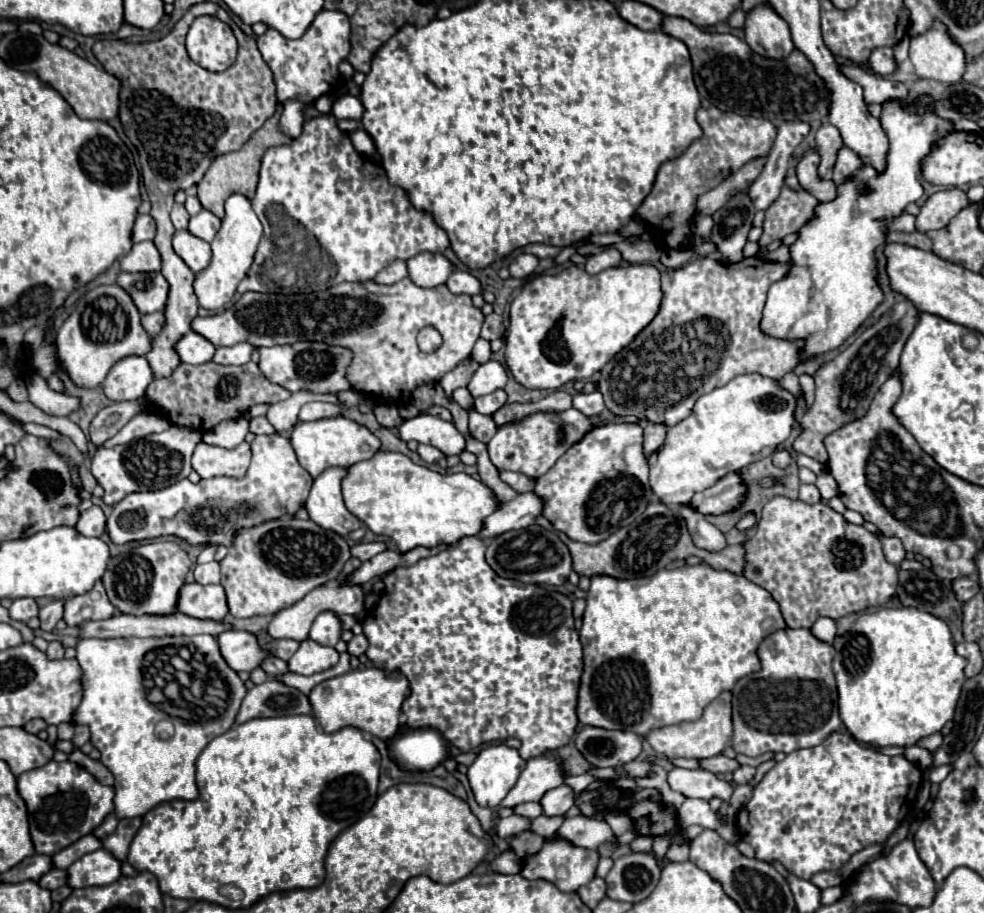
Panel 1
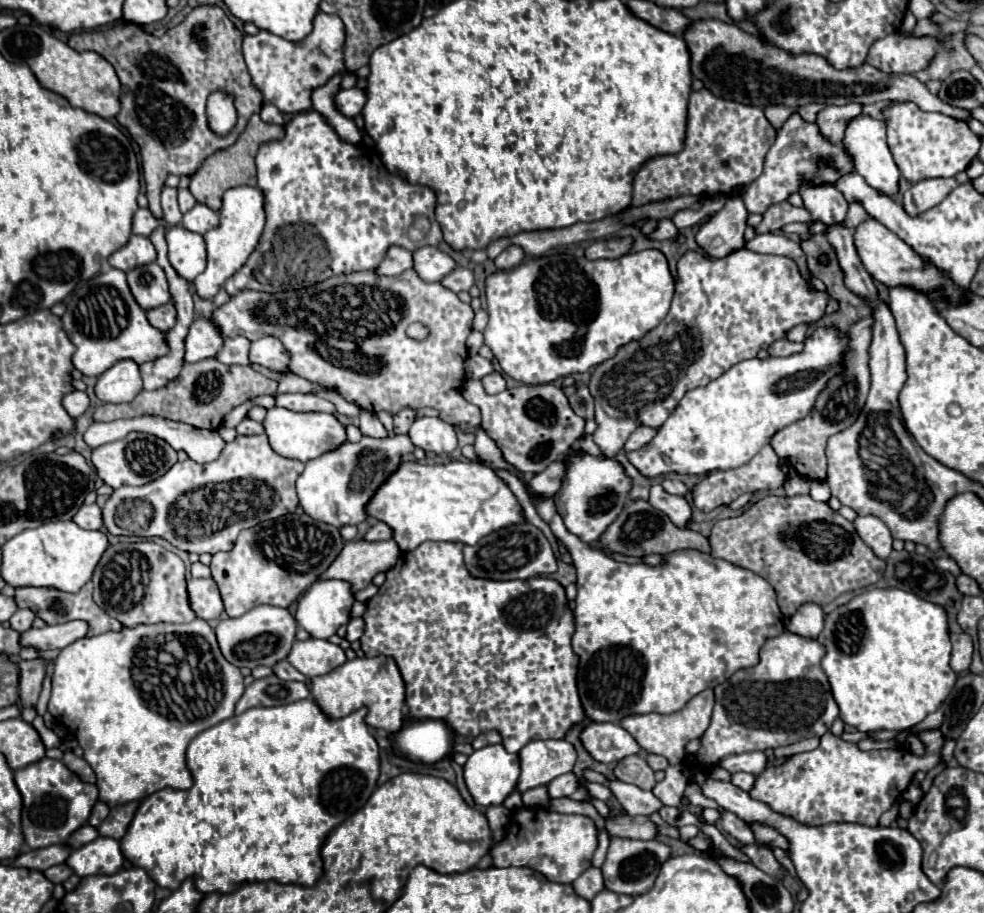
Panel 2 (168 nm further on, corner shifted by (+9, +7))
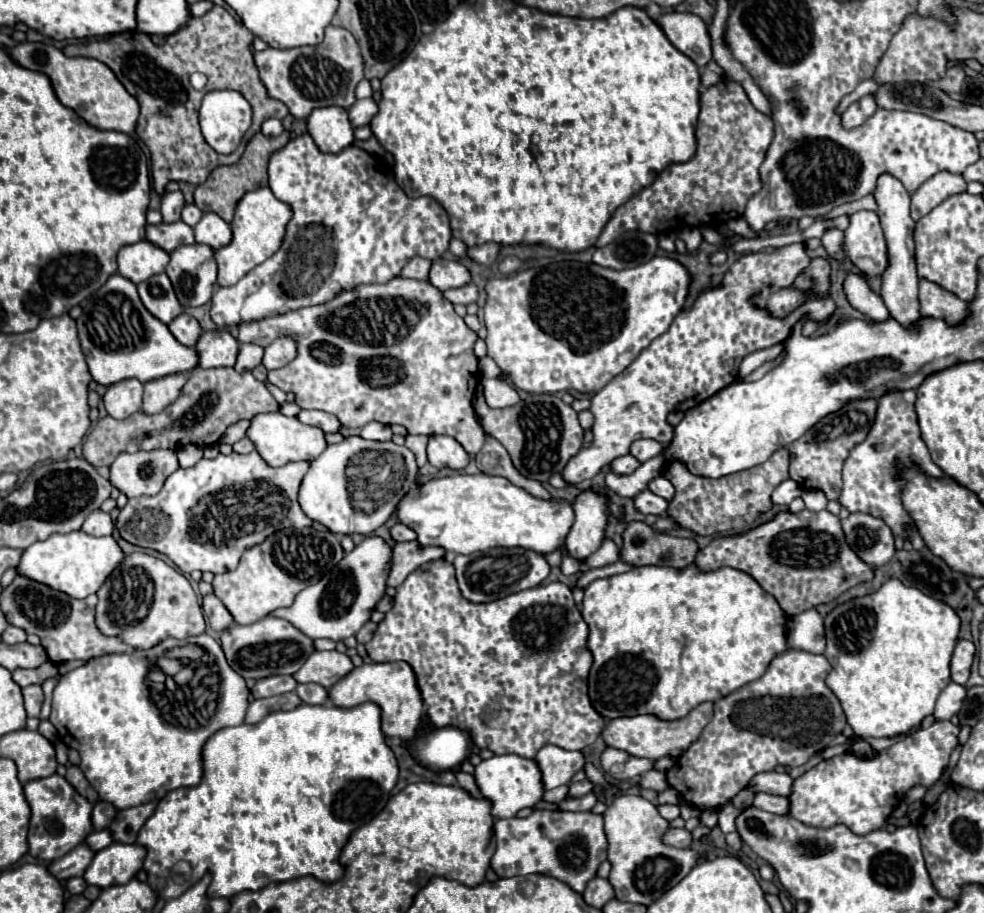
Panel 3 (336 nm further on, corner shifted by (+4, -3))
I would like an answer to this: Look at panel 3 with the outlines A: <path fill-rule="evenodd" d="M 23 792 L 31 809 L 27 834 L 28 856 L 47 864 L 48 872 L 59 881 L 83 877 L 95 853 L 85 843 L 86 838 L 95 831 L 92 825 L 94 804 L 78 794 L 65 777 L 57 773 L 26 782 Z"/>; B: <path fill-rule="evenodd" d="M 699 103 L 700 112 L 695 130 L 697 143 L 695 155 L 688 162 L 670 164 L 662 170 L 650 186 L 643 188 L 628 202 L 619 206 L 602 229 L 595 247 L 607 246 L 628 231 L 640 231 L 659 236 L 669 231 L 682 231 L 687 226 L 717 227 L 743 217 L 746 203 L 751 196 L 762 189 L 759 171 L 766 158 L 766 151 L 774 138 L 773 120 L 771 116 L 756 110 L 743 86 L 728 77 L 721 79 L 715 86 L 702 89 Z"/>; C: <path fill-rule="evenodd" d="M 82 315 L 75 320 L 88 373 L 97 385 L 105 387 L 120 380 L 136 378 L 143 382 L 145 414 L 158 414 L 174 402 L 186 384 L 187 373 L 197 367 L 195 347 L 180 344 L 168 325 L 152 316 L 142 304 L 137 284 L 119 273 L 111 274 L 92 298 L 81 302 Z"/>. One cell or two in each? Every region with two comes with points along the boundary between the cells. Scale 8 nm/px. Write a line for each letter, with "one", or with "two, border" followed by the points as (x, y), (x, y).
A: two, border (84, 843), (79, 843), (59, 858), (47, 864)
B: one
C: two, border (186, 373), (182, 371), (169, 373), (161, 377), (149, 379), (143, 383)

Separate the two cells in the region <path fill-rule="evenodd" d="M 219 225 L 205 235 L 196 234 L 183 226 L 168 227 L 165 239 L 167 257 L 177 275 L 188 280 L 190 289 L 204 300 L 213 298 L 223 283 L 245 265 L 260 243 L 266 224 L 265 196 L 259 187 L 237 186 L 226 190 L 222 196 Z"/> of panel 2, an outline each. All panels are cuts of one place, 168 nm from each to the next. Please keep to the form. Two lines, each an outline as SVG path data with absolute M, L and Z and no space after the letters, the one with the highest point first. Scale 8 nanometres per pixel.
M237 186L226 190L222 196L219 225L208 230L204 235L207 252L205 271L198 274L193 281L193 292L204 300L213 298L223 283L235 275L245 265L249 256L260 243L266 224L265 196L259 187Z
M183 226L168 227L165 239L168 247L167 257L177 275L188 280L190 289L198 274L205 271L207 252L204 235L196 234Z

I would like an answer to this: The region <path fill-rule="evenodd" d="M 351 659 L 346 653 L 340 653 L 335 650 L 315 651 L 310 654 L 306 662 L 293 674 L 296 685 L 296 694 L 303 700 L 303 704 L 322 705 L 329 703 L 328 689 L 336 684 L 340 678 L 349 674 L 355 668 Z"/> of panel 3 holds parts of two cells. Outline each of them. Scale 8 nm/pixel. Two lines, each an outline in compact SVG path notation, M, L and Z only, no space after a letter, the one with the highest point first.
M335 650L315 651L306 662L293 674L294 680L301 684L313 682L323 688L330 689L340 678L355 668L346 653Z
M313 682L297 684L295 691L303 700L303 704L322 705L329 703L328 689Z

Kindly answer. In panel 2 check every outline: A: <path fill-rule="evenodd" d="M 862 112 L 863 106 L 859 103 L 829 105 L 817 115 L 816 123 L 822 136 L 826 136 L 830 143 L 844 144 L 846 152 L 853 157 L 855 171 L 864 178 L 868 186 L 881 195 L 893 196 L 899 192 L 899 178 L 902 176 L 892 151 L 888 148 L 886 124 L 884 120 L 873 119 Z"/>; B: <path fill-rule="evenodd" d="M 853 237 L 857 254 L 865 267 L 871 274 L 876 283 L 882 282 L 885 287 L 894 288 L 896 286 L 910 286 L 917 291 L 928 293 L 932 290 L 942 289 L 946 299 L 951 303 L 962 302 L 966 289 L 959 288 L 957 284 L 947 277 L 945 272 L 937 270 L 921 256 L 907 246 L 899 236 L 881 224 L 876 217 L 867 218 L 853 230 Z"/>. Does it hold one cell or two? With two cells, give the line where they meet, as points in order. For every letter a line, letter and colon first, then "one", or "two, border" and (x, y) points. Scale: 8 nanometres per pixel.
A: two, border (862, 113), (846, 125), (842, 142)
B: one

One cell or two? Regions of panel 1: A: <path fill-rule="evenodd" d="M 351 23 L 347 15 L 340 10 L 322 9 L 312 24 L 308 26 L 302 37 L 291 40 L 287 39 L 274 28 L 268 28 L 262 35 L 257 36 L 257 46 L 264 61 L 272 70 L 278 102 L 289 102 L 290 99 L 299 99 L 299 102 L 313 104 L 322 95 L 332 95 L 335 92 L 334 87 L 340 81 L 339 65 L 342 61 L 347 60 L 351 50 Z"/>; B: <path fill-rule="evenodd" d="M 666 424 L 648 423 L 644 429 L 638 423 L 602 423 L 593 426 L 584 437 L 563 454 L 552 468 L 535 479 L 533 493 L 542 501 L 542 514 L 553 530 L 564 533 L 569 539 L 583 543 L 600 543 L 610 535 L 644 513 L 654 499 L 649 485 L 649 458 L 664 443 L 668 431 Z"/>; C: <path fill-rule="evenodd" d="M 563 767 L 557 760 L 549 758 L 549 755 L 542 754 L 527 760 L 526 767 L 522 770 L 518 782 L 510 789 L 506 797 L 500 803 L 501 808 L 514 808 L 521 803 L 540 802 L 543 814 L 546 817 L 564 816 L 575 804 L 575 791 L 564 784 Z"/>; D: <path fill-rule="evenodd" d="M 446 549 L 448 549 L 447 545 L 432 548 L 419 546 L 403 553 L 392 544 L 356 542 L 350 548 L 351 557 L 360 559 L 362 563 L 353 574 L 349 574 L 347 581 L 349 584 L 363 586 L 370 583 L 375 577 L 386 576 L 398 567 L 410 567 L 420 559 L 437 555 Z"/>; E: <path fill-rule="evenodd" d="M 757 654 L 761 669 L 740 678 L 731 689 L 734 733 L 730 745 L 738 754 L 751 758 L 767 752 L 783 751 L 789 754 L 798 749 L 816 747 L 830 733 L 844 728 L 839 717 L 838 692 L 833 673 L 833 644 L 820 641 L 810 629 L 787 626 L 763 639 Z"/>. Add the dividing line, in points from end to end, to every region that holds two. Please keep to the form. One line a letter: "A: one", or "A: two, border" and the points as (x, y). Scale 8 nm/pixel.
A: one
B: two, border (643, 429), (642, 447), (649, 457)
C: two, border (563, 784), (550, 788), (539, 801)
D: two, border (388, 545), (385, 549), (362, 562)
E: one

